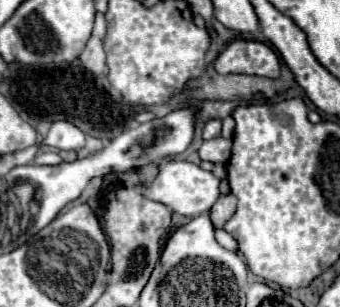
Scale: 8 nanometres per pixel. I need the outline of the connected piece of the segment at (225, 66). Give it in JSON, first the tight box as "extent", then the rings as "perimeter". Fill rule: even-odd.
{"extent":[215,39,279,77],"perimeter":[[[235,39],[215,59],[215,69],[221,73],[251,73],[261,77],[279,77],[279,57],[275,51],[255,39]]]}

